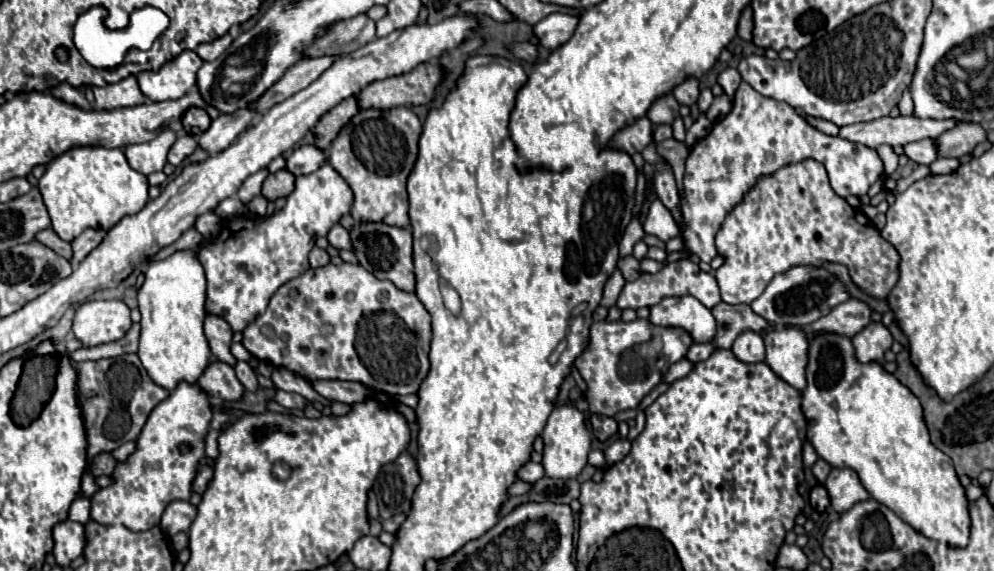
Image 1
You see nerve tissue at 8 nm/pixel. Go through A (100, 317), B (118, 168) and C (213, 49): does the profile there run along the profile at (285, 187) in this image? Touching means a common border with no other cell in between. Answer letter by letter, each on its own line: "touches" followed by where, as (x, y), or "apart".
A: apart
B: apart
C: apart

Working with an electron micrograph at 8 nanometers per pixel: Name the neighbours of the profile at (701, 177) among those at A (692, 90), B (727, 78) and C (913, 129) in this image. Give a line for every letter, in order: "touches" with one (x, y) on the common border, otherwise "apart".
A: apart
B: touches (737, 88)
C: touches (857, 143)

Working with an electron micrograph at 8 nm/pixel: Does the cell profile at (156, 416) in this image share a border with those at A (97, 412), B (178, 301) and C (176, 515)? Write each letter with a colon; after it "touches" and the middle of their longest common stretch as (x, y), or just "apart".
A: touches (149, 415)
B: touches (182, 380)
C: touches (168, 504)

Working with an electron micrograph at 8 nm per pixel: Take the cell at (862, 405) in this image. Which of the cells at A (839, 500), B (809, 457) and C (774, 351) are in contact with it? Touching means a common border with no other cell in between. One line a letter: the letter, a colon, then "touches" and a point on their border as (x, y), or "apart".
A: touches (857, 476)
B: touches (814, 448)
C: touches (805, 364)

